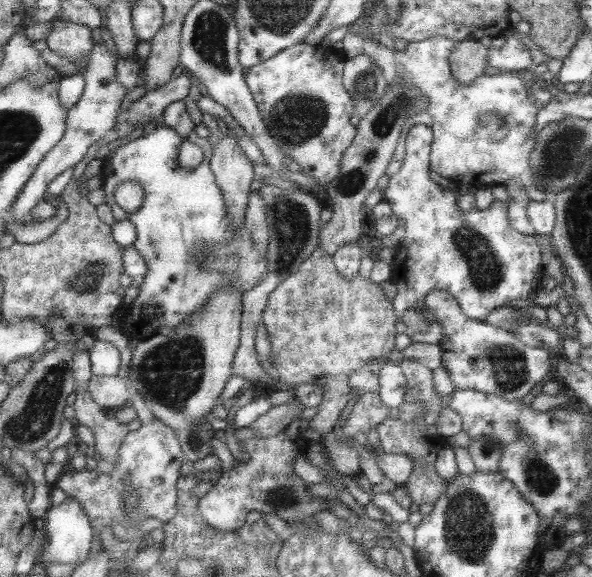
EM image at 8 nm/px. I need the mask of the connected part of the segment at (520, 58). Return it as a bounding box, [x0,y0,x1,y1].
[487,29,536,72]

